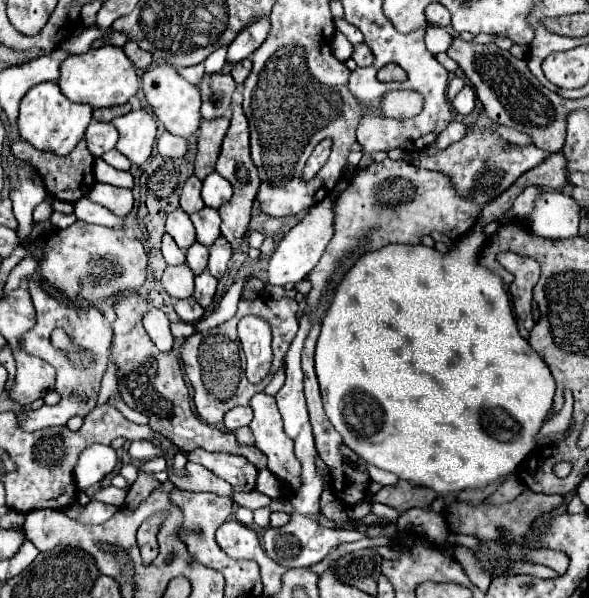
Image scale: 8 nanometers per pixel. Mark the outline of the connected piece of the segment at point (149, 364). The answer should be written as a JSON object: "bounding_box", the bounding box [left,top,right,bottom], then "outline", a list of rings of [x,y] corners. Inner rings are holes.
{"bounding_box":[111,296,267,468],"outline":[[[129,296],[119,298],[115,312],[117,322],[113,326],[113,344],[111,344],[111,356],[117,366],[117,384],[119,394],[123,402],[145,414],[149,418],[151,430],[163,434],[171,442],[175,442],[181,450],[195,450],[203,448],[207,452],[229,452],[229,454],[243,454],[247,460],[253,462],[253,466],[267,468],[267,456],[255,448],[255,446],[239,446],[233,432],[221,432],[217,426],[211,426],[203,422],[189,404],[189,392],[183,380],[183,372],[179,366],[177,352],[159,352],[149,334],[145,332],[141,324],[141,316],[149,310],[149,304],[141,296]]]}

